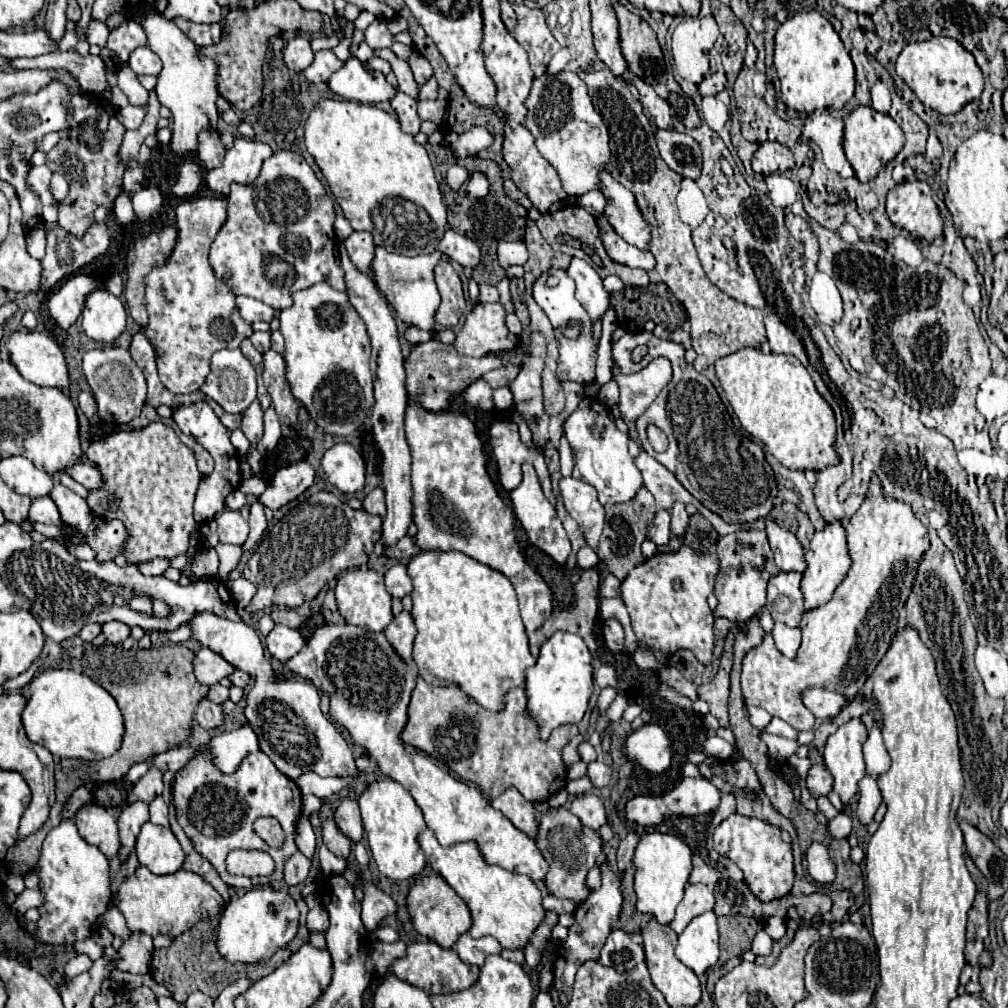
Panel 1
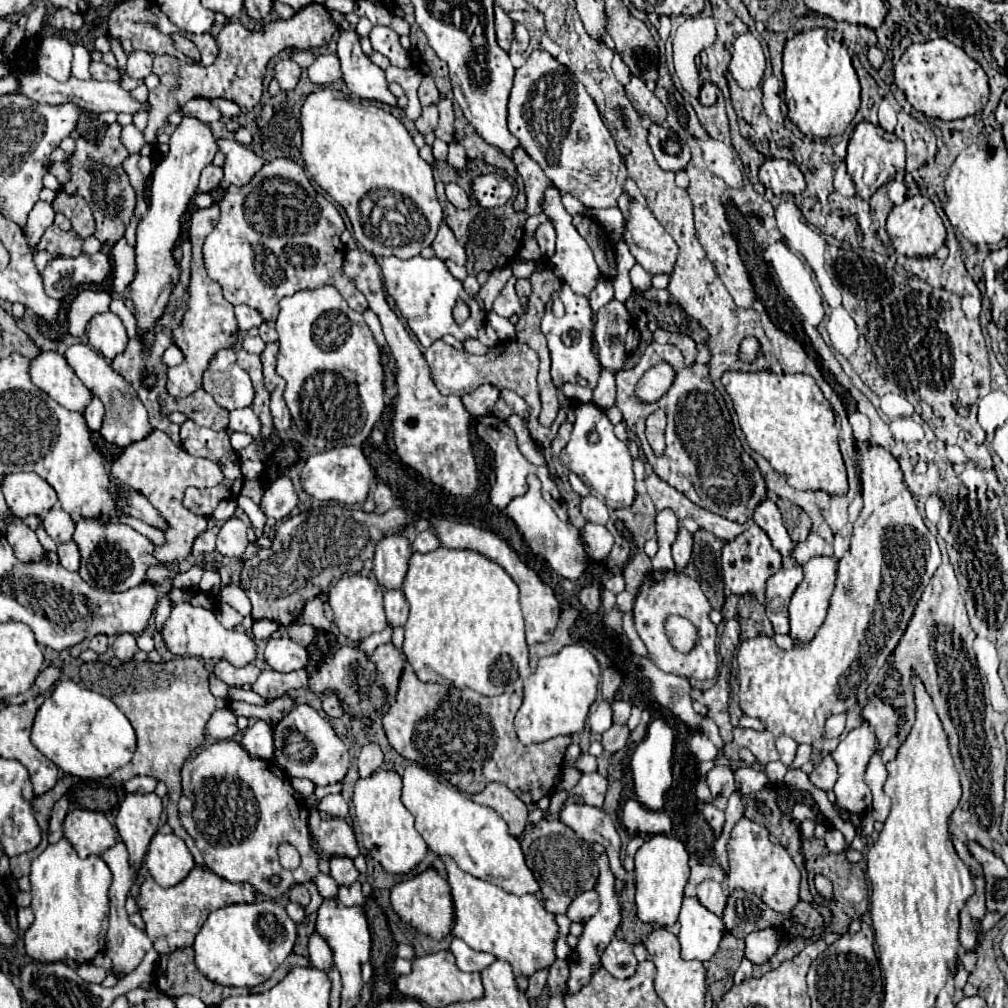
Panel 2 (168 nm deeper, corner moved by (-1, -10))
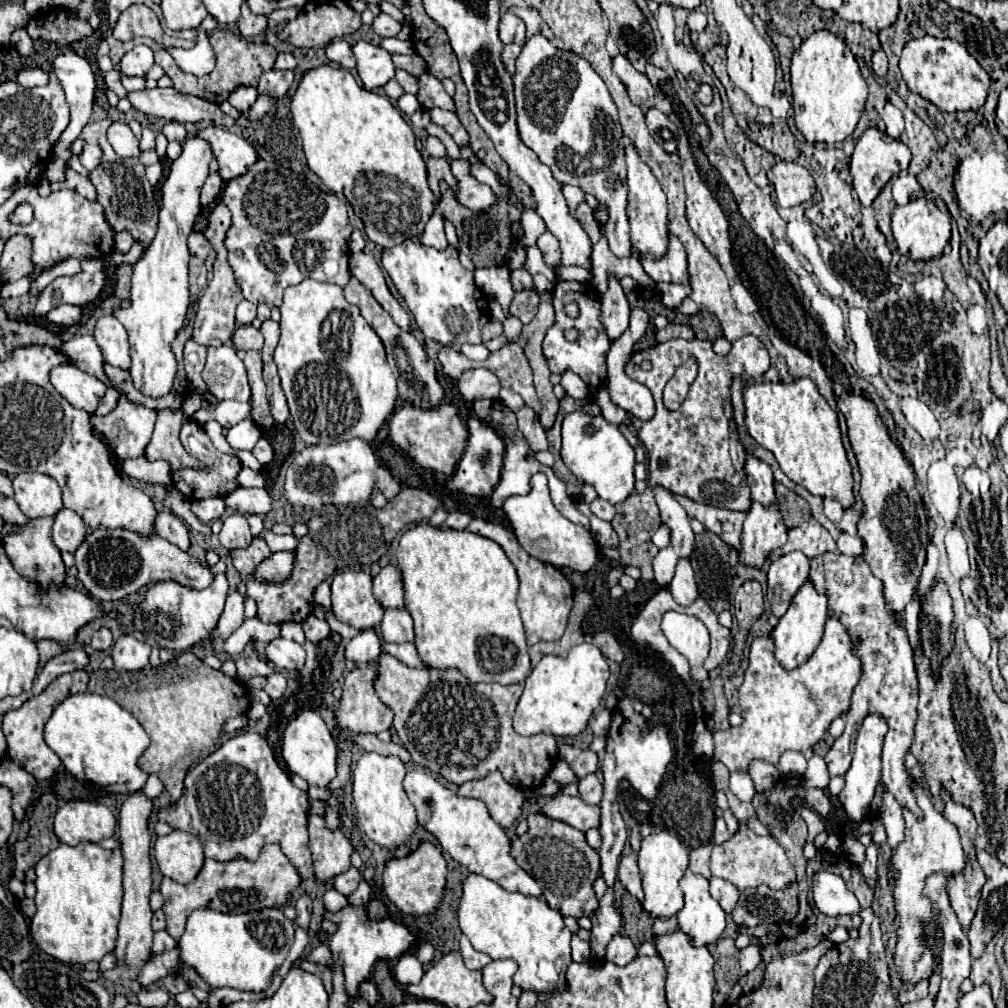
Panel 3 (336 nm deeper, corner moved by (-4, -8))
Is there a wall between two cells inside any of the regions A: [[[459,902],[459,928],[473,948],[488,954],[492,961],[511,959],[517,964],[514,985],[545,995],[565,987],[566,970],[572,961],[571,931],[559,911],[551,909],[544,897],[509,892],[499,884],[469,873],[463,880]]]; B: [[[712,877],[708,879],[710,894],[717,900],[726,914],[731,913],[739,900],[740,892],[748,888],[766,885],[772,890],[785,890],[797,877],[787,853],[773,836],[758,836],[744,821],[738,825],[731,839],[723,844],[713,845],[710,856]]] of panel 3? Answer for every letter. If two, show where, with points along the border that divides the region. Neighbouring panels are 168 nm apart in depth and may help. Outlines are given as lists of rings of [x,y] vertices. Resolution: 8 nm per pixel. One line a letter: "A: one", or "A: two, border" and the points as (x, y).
A: one
B: two, border (712, 876), (727, 879), (740, 891)

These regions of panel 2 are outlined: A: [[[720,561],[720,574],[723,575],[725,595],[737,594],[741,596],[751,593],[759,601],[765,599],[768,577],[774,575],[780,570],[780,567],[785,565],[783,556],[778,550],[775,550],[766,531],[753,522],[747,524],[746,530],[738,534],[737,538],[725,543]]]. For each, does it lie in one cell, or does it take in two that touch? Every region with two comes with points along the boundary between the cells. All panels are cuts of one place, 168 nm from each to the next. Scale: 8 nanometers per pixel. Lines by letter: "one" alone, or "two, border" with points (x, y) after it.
A: one

